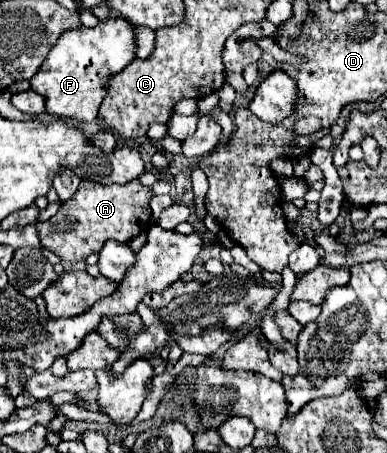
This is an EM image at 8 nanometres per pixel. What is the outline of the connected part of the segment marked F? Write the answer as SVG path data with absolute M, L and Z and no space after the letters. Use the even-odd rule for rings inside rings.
M110 18L94 28L80 26L64 32L58 44L50 50L42 68L30 80L34 90L46 98L46 112L72 118L80 122L92 122L98 114L98 106L106 96L108 80L118 74L130 60L136 58L134 26L126 18Z

